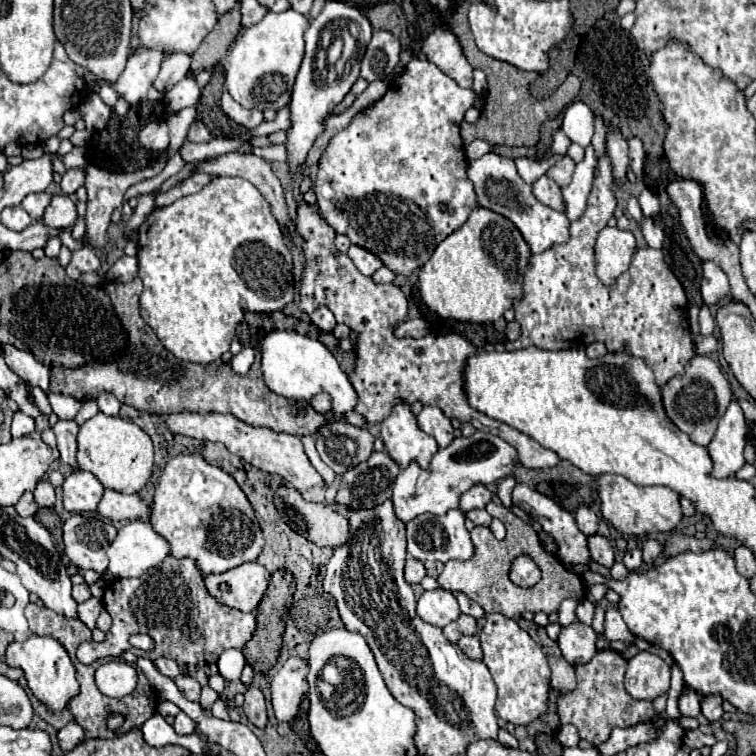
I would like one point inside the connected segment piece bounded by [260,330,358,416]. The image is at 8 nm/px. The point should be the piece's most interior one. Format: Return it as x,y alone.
295,366

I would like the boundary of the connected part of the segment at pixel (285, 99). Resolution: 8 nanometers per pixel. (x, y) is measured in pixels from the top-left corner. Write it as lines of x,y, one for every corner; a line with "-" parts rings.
290,8
280,14
268,12
260,24
246,28
224,62
226,90
230,96
244,108
280,110
288,106
294,78
304,56
304,32
308,26
310,20

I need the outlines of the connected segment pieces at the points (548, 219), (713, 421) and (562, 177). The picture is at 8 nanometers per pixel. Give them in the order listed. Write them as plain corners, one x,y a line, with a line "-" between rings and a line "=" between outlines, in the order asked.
488,152
482,158
468,162
468,176
474,182
478,204
510,218
516,228
524,234
524,240
528,242
532,254
540,254
556,244
564,244
570,238
570,220
566,218
566,214
554,212
552,208
546,208
542,202
536,200
536,196
532,194
532,186
528,186
518,176
514,160
=
694,356
686,364
686,372
682,376
674,376
668,380
668,384
662,388
662,398
670,420
674,420
674,424
682,432
686,432
696,444
708,446
710,440
714,438
718,420
724,416
726,408
734,400
734,394
730,382
720,372
720,366
712,358
=
566,156
566,158
560,158
548,172
546,172
546,176
548,178
552,178
558,186
568,186
570,184
570,180
572,180
572,174
574,174
574,160
570,158
570,156

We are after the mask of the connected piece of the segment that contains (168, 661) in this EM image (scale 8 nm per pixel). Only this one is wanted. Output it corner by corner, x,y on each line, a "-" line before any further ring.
158,658
158,660
154,660
154,664
160,668
160,672
164,674
164,676
168,676
168,678
176,678
176,676
180,676
180,666
172,660
172,658

